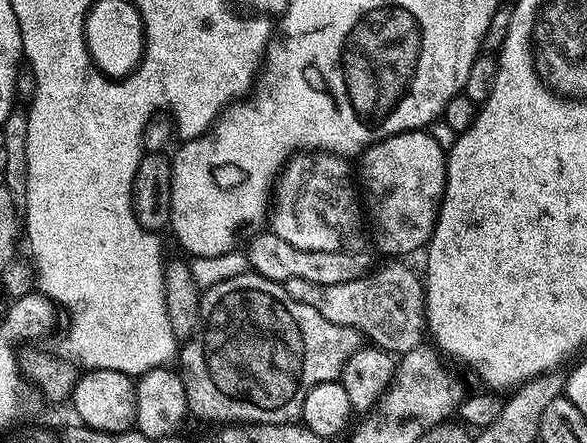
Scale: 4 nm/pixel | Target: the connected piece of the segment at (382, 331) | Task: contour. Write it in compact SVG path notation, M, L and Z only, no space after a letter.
M383 262L379 269L368 271L366 276L358 276L349 282L337 282L337 286L317 286L313 282L305 282L301 278L289 278L282 284L283 289L297 302L305 302L305 306L313 306L321 318L329 318L337 326L352 328L360 337L367 336L372 345L383 348L392 354L402 354L420 347L425 340L425 301L423 298L423 281L411 277L411 272L403 262Z

